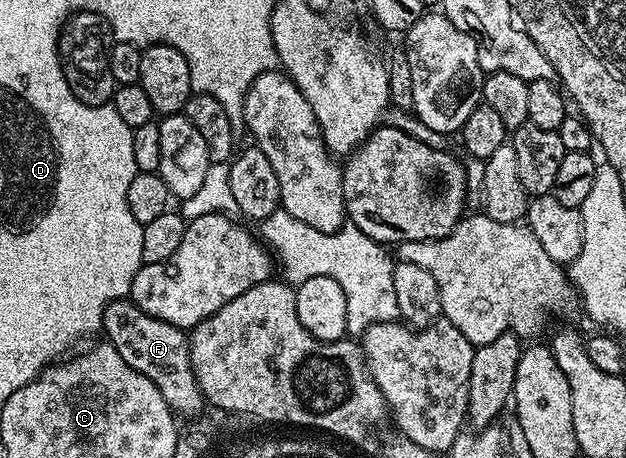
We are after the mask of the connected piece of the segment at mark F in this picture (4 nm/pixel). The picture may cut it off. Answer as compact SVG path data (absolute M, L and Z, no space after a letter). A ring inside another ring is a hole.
M129 298L115 300L106 308L101 318L101 330L109 337L106 338L108 345L113 346L135 372L147 376L147 380L163 392L163 400L167 400L174 415L191 416L206 409L205 397L195 380L186 331L163 320L155 320L155 316L147 316L147 312L140 310Z

